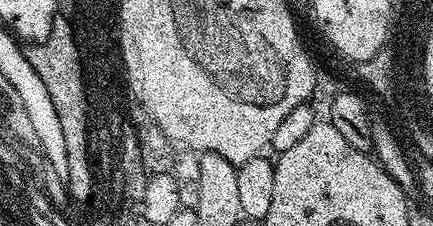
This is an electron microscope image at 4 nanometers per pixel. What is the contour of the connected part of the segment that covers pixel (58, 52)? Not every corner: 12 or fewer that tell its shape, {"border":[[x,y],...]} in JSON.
{"border":[[69,26],[26,45],[65,126],[73,194],[89,194],[85,102]]}

